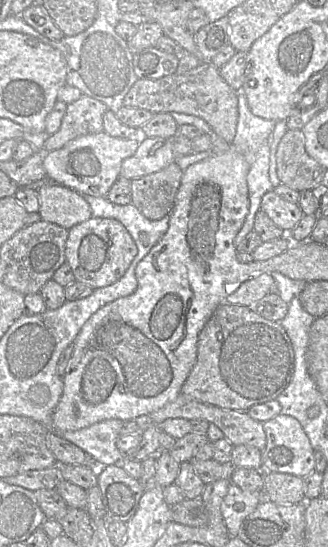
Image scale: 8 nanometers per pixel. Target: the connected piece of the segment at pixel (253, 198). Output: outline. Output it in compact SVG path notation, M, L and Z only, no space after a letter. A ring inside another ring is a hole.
M241 89L235 90L238 96L238 122L236 128L236 134L231 142L233 148L241 153L247 160L249 164L249 171L247 174L247 186L248 186L248 195L249 195L249 210L243 226L240 231L234 238L235 246L239 245L242 240L250 233L254 226L254 219L256 213L260 210L262 197L273 191L274 186L269 179L269 157L270 157L270 148L269 148L269 137L271 136L274 126L276 125L275 121L266 120L255 116L249 109L246 97Z

